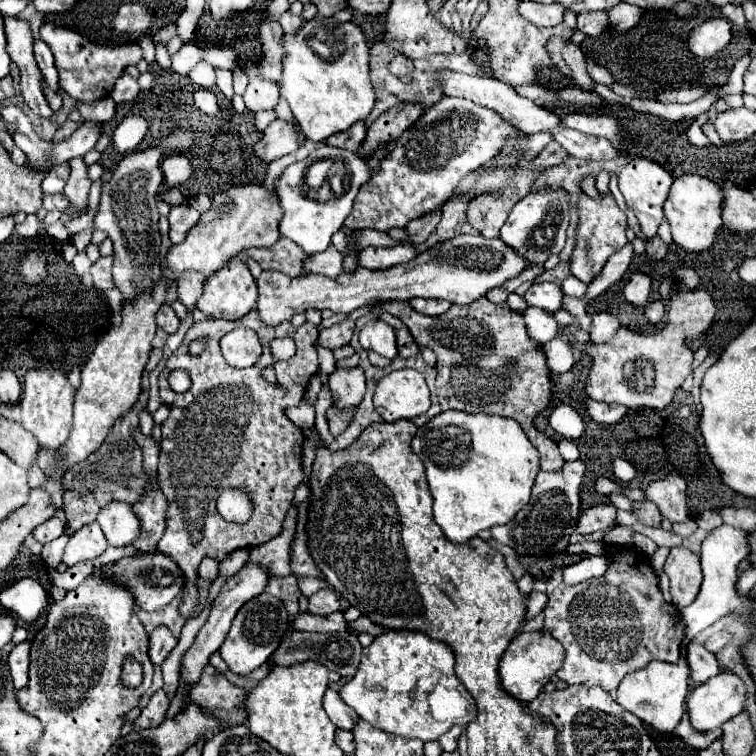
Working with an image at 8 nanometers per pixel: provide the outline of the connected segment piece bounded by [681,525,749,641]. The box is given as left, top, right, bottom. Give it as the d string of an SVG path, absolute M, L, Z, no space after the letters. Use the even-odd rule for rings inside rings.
M725 525L725 527L713 529L703 539L703 545L701 545L701 569L703 569L701 591L691 605L681 609L687 630L686 641L692 640L697 633L706 629L707 625L709 627L711 623L715 623L717 619L721 619L727 613L743 613L745 615L749 611L749 607L747 607L749 597L741 597L735 591L737 565L747 555L749 555L749 543L747 543L747 533L743 529L735 529L731 525Z

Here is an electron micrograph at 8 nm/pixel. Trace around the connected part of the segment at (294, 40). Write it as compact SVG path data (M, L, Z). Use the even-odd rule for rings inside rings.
M315 17L303 25L299 35L285 35L283 45L281 95L287 99L307 139L315 143L325 141L369 117L375 105L375 91L369 77L369 45L355 23Z

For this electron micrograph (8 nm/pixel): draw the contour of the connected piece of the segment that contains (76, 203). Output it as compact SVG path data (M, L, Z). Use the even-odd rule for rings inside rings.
M77 157L77 159L71 159L69 165L71 165L71 177L65 185L65 197L69 199L69 209L61 215L61 223L67 223L77 213L81 213L81 209L87 205L87 195L89 195L89 187L91 187L85 161L81 157Z

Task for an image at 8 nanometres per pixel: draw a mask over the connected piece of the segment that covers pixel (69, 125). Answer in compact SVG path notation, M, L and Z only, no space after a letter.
M65 121L65 123L57 129L57 133L55 133L55 139L53 139L53 141L57 141L57 139L65 139L65 137L73 135L79 127L81 127L81 123L75 123L75 121Z

